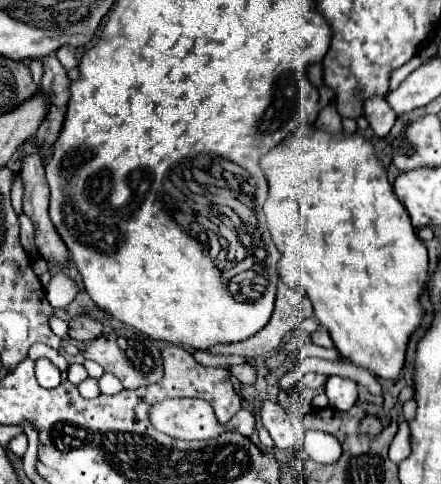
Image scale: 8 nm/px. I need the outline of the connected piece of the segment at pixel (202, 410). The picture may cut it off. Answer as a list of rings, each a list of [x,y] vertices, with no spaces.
[[[165,399],[153,403],[149,421],[157,431],[173,439],[193,441],[217,437],[215,413],[207,401],[199,399]]]

